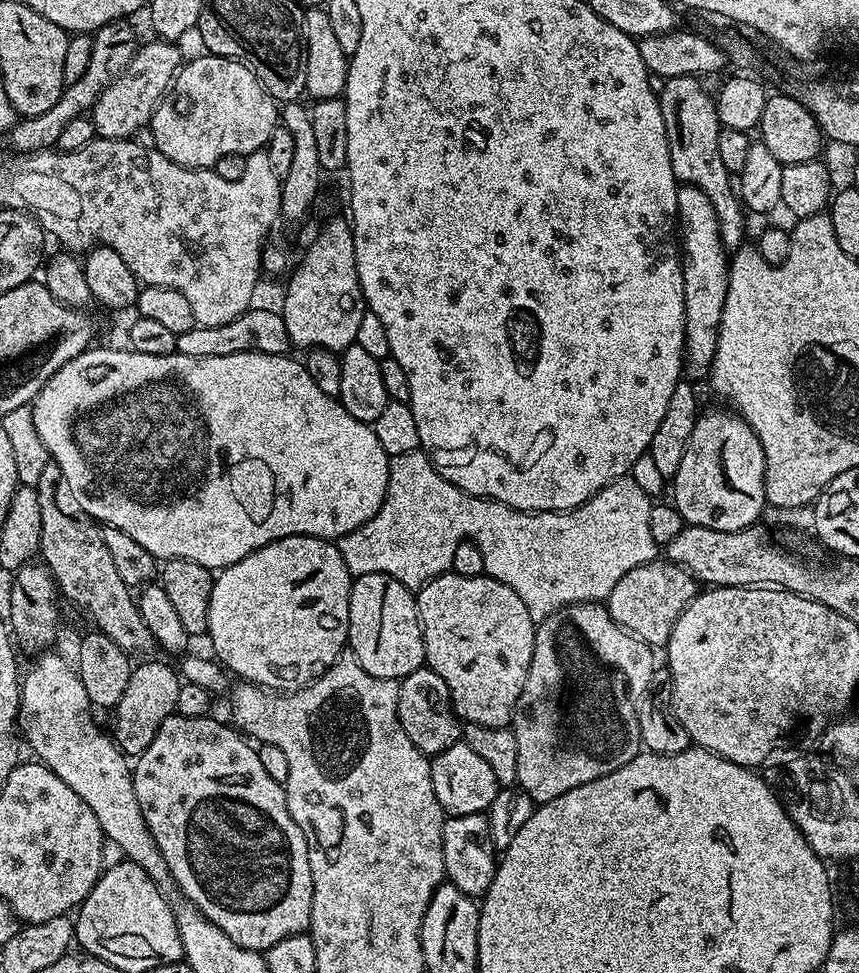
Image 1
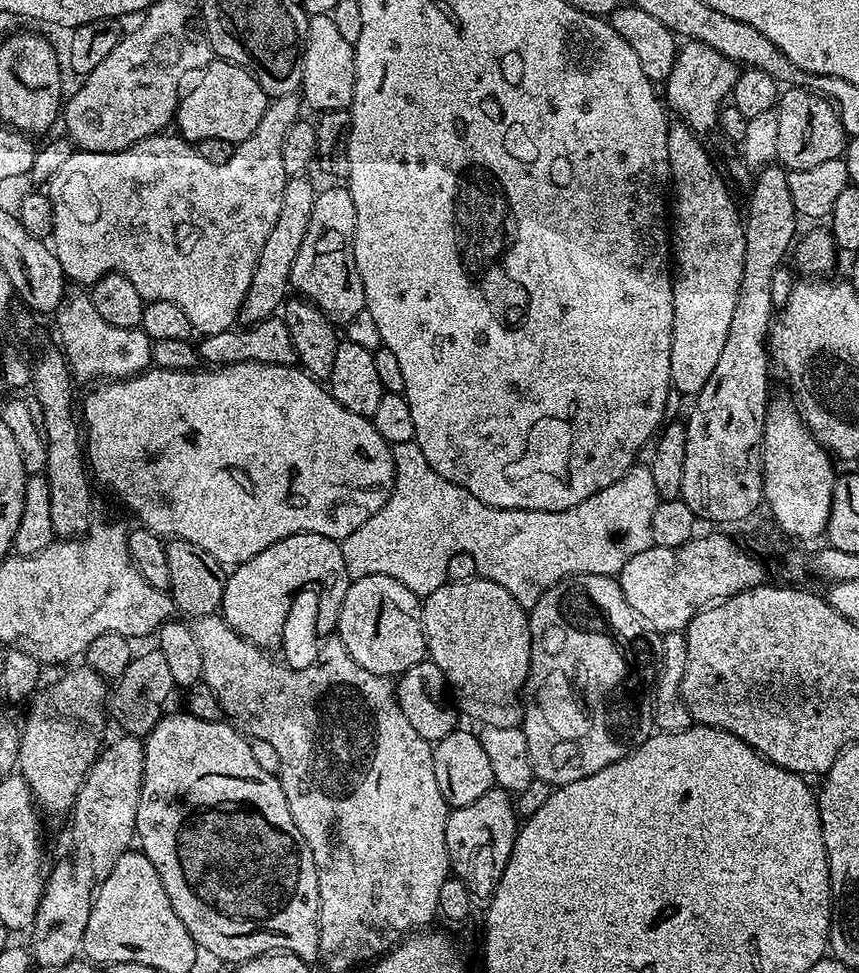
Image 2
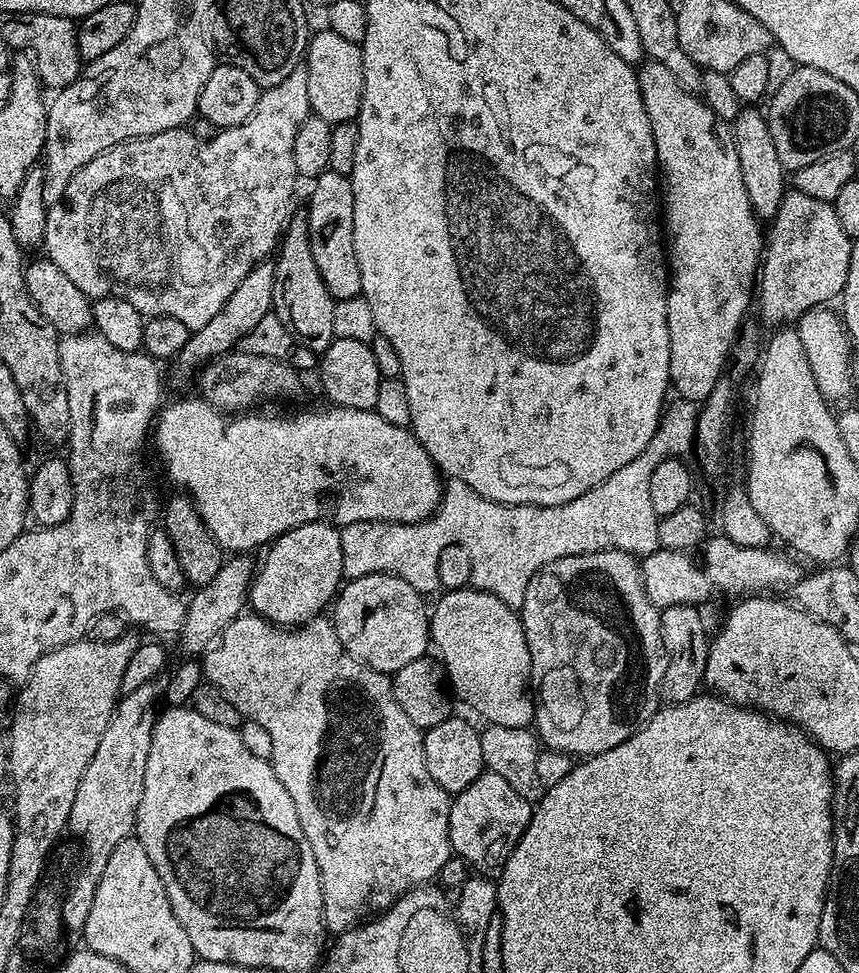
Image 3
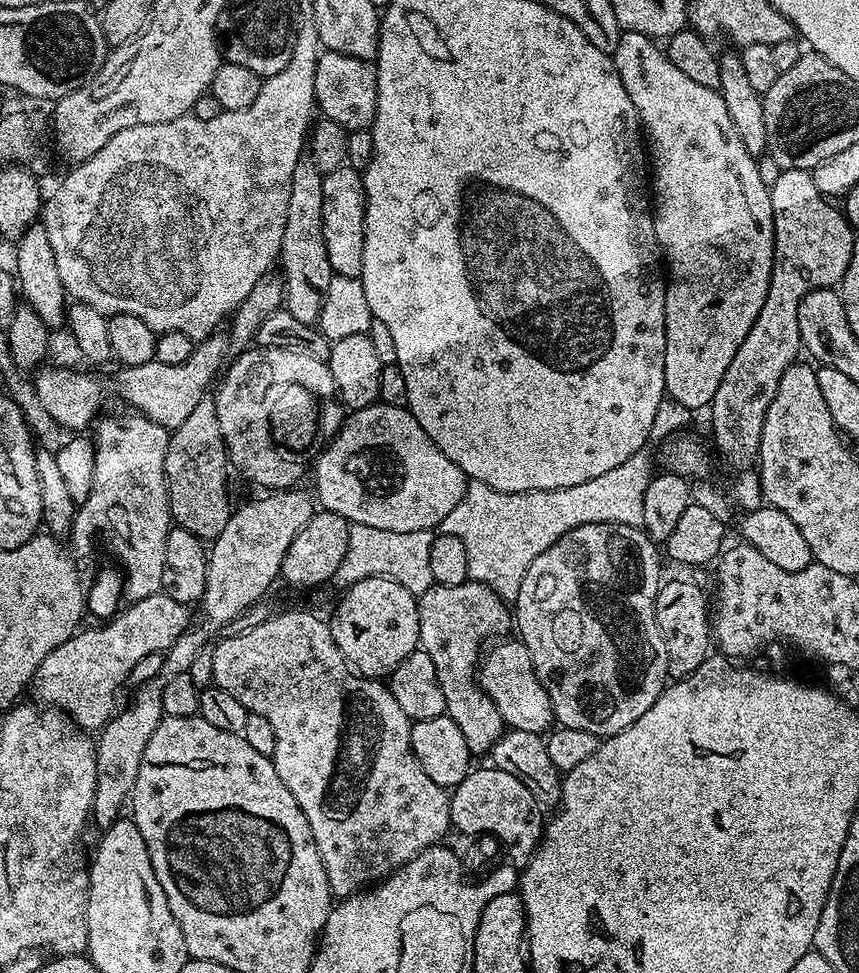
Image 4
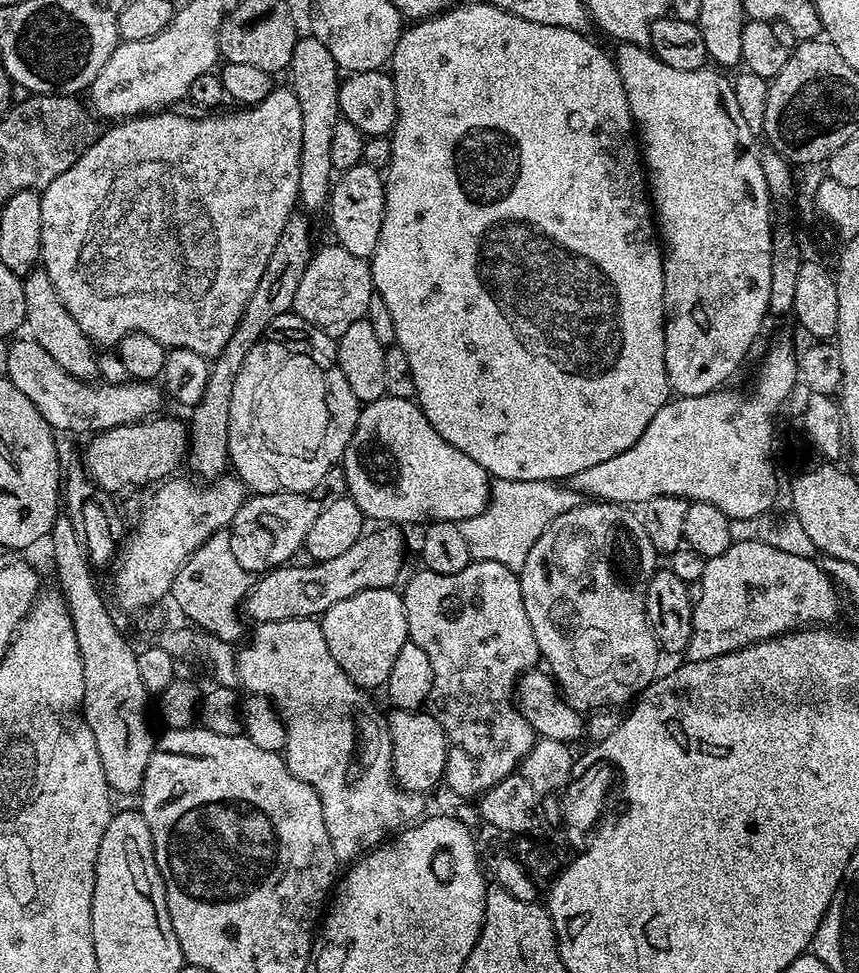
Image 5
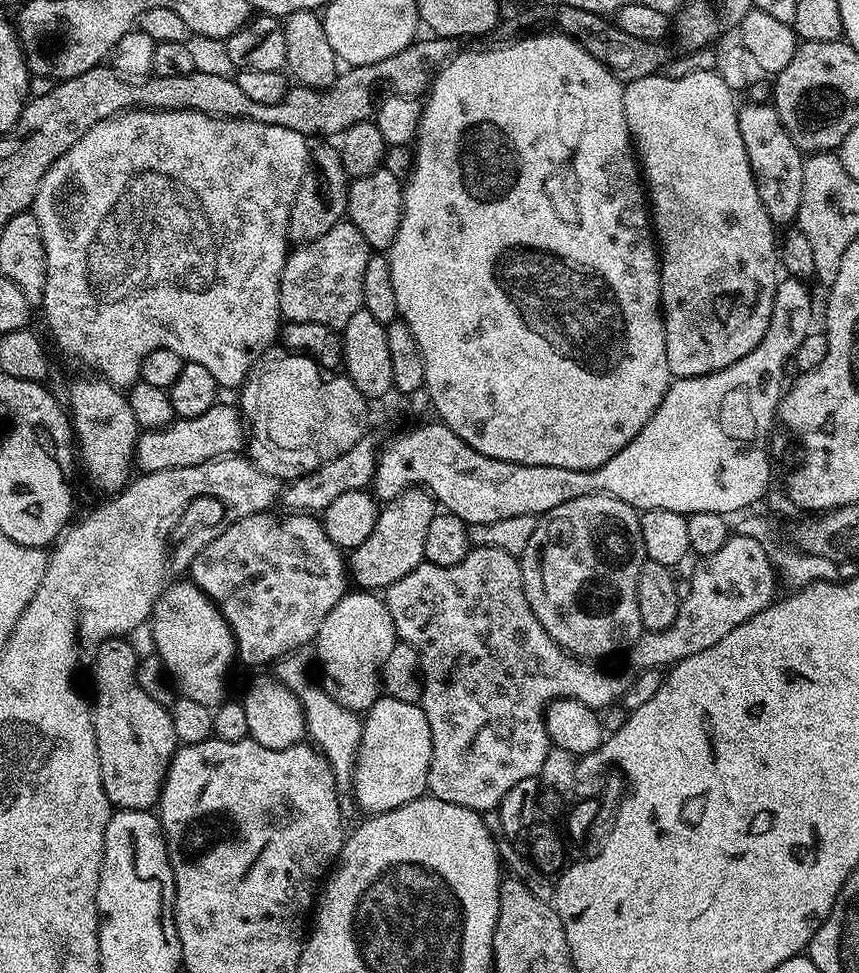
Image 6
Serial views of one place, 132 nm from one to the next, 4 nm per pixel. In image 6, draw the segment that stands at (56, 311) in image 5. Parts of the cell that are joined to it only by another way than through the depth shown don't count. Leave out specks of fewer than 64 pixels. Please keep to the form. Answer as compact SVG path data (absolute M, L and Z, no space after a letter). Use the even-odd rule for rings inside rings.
M84 374L72 384L68 392L67 407L70 409L72 434L78 456L84 459L84 468L92 484L104 494L115 494L128 487L134 476L136 439L141 426L130 410L127 395L115 384L95 374Z

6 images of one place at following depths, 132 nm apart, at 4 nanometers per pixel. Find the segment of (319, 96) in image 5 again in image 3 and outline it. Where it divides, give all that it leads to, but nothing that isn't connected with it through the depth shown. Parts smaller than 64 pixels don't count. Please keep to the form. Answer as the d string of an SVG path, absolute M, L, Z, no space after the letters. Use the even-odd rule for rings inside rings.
M293 215L289 219L278 245L278 253L274 258L274 302L272 311L294 334L306 350L323 354L334 339L334 306L330 290L326 290L326 282L322 282L322 274L318 274L318 266L314 263L314 254L310 254L310 238L308 237L308 221L303 215Z

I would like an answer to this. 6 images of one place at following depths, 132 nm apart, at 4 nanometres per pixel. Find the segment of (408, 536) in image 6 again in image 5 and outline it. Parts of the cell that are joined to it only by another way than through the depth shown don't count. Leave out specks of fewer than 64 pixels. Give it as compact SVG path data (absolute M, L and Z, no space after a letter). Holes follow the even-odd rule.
M381 525L378 530L367 531L360 536L358 542L354 542L349 550L338 555L334 559L309 563L310 566L294 566L295 564L281 565L268 573L263 573L253 588L249 592L242 608L245 615L255 623L266 621L288 621L313 619L323 615L323 613L345 598L353 597L354 594L361 593L362 590L391 588L397 582L404 566L404 552L406 542L405 532L399 525Z

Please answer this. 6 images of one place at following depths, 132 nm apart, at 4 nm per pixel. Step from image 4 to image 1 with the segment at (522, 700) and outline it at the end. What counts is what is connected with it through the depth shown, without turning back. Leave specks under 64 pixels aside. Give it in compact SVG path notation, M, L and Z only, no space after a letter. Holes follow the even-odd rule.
M451 570L444 573L442 576L436 576L430 583L424 585L423 588L419 589L415 593L416 598L416 613L420 615L420 629L424 632L424 659L427 667L434 670L434 674L438 674L438 678L442 678L442 682L446 682L446 690L450 690L450 698L452 699L452 709L456 711L457 716L460 717L461 721L469 724L477 724L478 726L494 726L495 728L507 728L512 723L512 713L516 710L516 703L518 698L522 694L522 686L526 686L526 674L530 670L530 658L534 658L534 638L536 637L536 625L537 621L530 618L530 610L526 610L526 605L522 603L522 598L518 598L518 594L514 594L514 590L510 590L510 586L506 586L502 582L498 582L494 578L489 576L460 576L458 573Z

